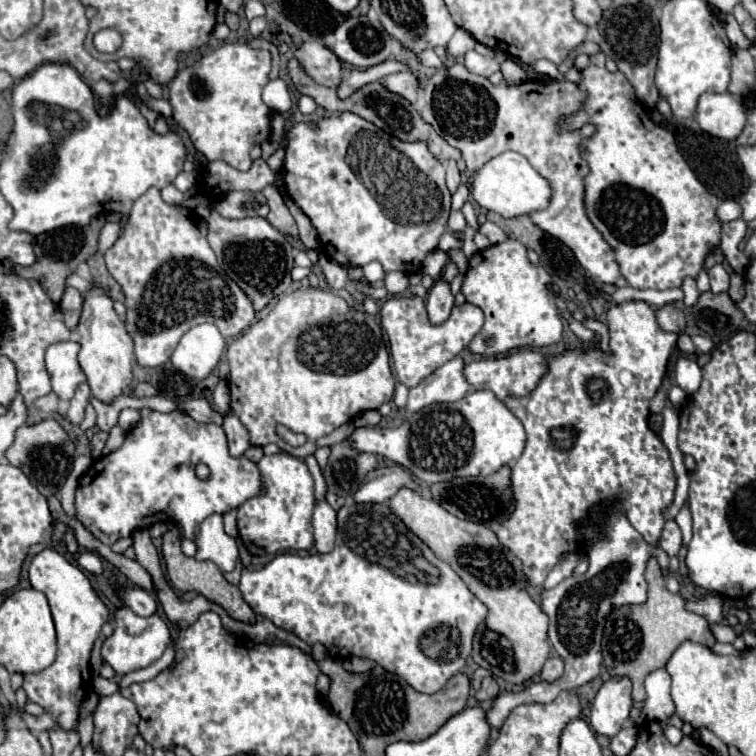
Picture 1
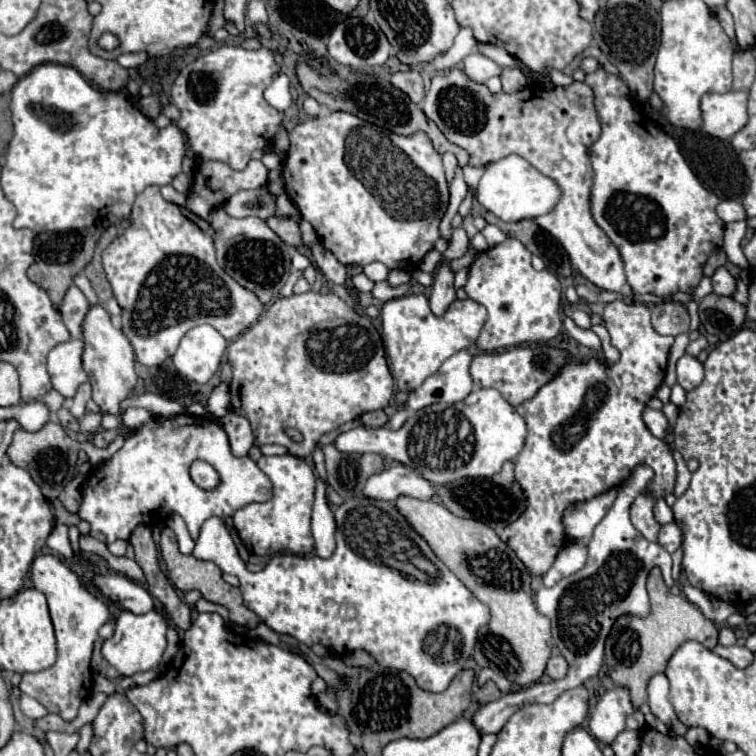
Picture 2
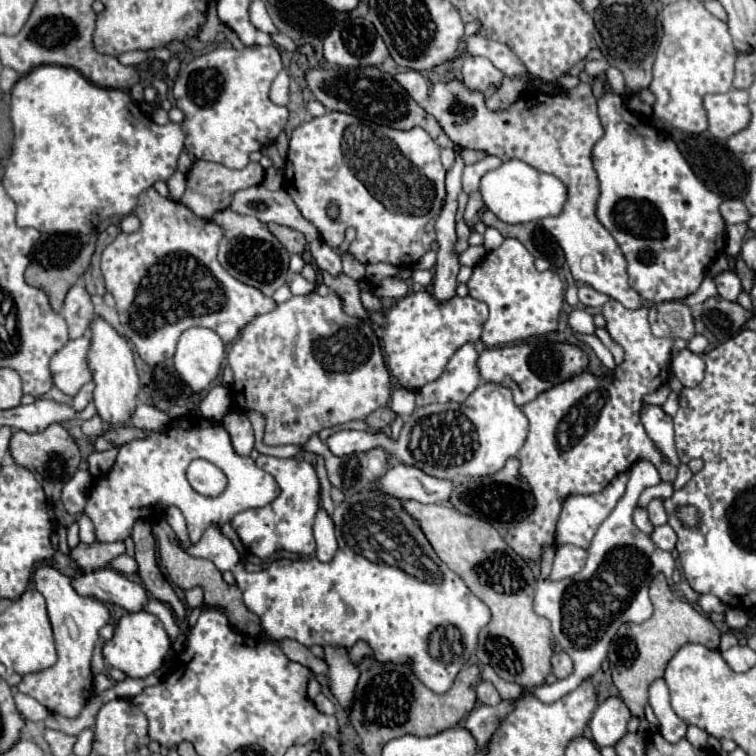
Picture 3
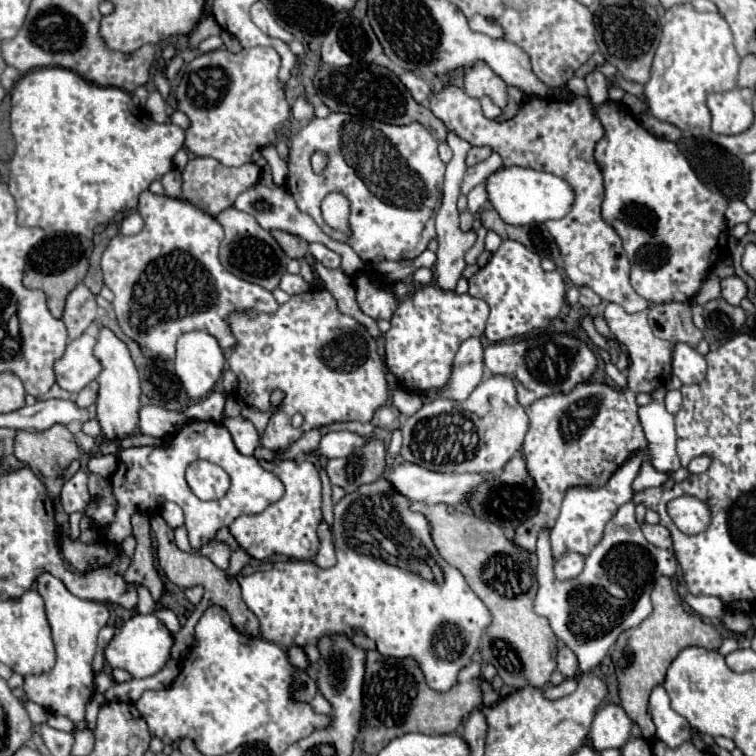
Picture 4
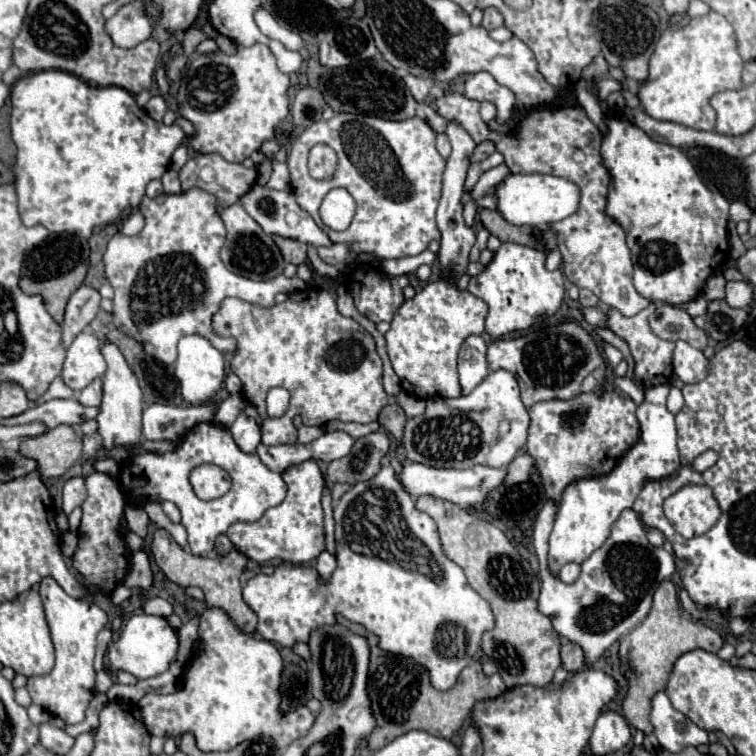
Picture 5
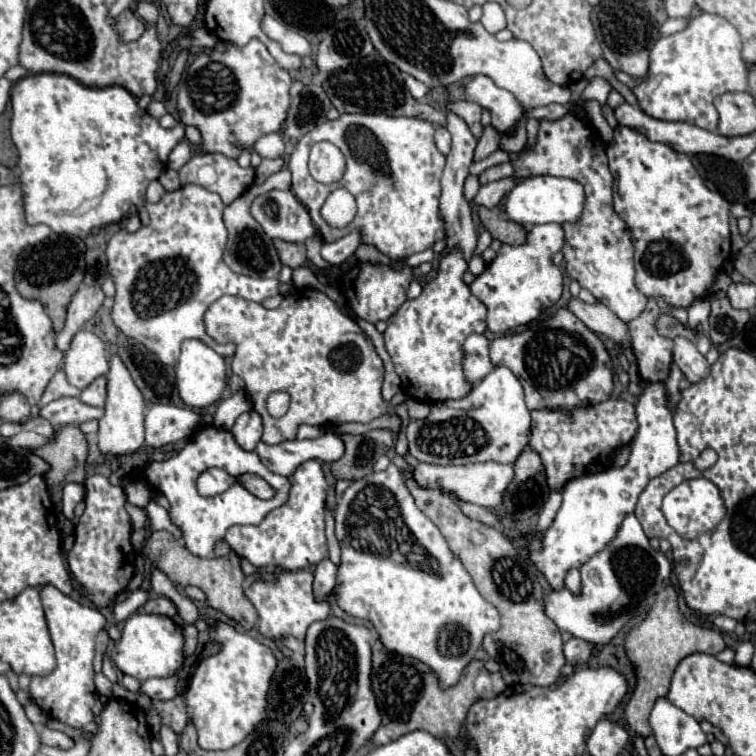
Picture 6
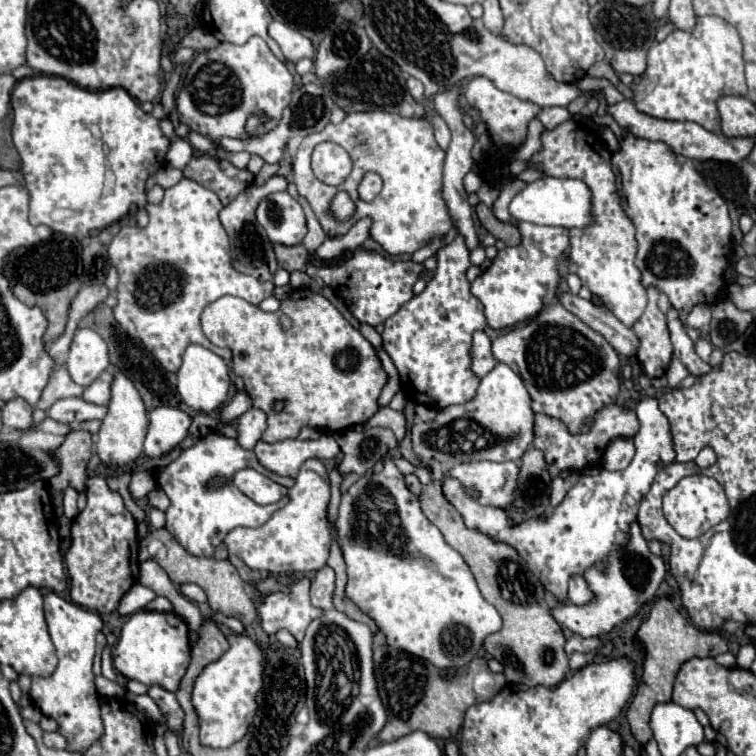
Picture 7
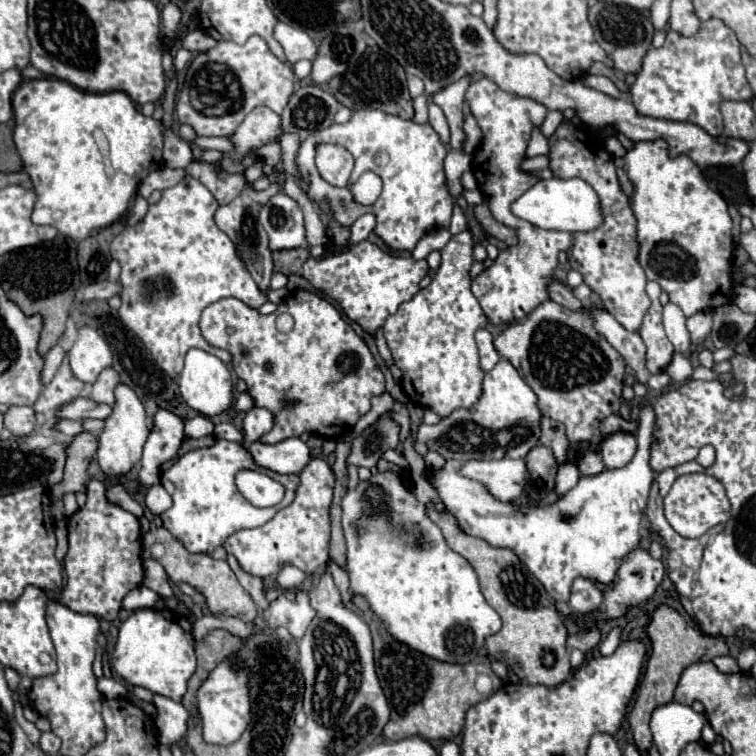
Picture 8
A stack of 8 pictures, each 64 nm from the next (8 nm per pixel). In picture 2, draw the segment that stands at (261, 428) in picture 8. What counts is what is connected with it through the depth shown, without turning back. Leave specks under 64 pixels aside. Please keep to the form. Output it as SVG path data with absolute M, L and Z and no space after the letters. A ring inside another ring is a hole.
M228 412L222 420L220 420L222 428L226 430L228 438L230 438L230 446L232 446L232 454L234 456L246 456L248 450L254 446L254 434L252 434L252 426L250 422L236 414L236 412Z

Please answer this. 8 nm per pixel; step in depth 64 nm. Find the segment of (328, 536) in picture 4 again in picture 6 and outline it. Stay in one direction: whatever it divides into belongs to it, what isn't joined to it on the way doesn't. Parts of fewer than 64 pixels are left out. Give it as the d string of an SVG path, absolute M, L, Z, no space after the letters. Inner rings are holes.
M322 560L314 570L314 598L322 602L336 586L336 566L330 560Z

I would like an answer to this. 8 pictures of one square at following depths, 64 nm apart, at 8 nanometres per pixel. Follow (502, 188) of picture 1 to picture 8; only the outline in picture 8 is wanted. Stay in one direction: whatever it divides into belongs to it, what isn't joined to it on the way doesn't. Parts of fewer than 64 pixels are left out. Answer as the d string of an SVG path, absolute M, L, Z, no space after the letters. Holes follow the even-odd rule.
M550 178L550 180L540 180L534 184L530 190L526 190L514 204L512 212L528 220L530 224L544 228L544 230L560 230L560 232L588 232L600 226L602 222L602 210L600 210L600 198L592 186L588 186L580 178L570 178L570 180L560 180L560 178Z

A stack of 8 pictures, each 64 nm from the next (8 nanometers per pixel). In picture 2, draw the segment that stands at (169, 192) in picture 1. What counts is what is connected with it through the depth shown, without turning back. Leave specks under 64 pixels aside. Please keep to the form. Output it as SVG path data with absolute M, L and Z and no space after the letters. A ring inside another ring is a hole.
M162 186L160 192L162 192L162 196L164 196L168 202L174 202L174 204L178 204L178 206L182 206L182 204L186 202L186 196L182 196L180 192L176 192L172 186Z

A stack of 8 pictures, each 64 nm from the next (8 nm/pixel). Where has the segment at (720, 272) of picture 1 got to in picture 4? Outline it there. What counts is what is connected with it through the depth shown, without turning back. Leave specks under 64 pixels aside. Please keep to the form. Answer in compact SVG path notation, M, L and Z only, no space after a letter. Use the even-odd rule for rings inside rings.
M730 276L730 278L722 280L722 296L728 304L740 306L740 302L746 298L746 294L748 294L748 288L738 276Z

